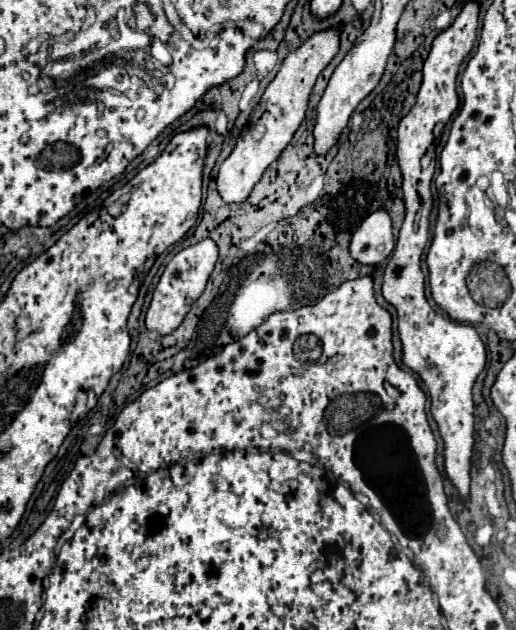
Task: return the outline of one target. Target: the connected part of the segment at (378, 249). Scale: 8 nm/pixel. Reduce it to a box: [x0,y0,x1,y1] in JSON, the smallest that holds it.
[351,210,395,266]

